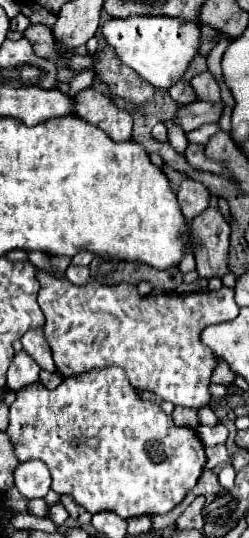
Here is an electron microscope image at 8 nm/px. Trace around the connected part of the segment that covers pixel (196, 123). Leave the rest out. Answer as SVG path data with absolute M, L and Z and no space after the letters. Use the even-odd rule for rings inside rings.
M195 101L191 105L185 105L179 109L179 115L175 117L175 123L181 125L185 133L205 125L205 123L217 123L223 113L223 101L209 103L209 101Z

